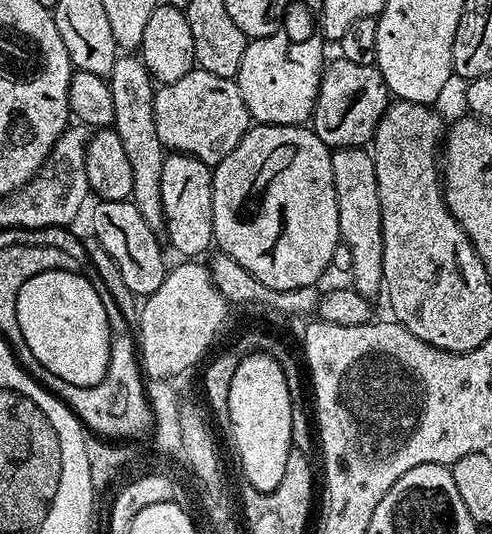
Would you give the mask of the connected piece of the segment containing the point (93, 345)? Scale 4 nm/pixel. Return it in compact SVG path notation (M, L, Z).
M62 272L36 277L24 285L24 293L18 293L16 314L33 362L78 387L102 383L110 361L112 331L104 317L106 309L100 309L96 302L98 294L91 293L80 277L68 277Z

